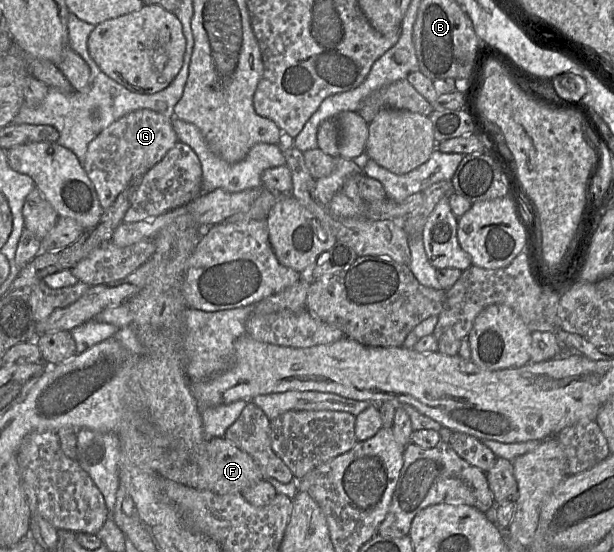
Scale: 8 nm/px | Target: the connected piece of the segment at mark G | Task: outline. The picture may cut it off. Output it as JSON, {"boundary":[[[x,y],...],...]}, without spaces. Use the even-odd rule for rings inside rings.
{"boundary":[[[150,109],[135,110],[113,122],[89,143],[82,166],[103,210],[112,205],[133,178],[145,174],[174,147],[178,138],[171,120]]]}

